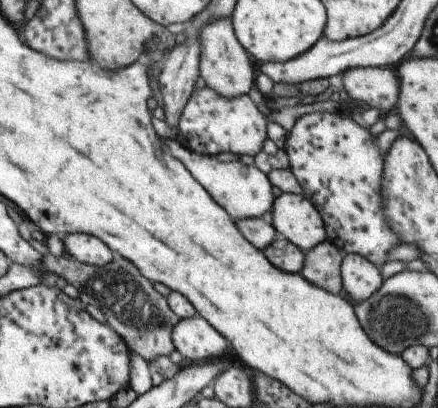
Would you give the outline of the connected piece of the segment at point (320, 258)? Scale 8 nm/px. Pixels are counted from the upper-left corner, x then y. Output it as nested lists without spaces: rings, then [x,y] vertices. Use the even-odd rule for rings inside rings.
[[[325,239],[307,250],[303,256],[300,275],[314,287],[324,287],[324,291],[338,295],[342,288],[339,272],[342,251]]]

